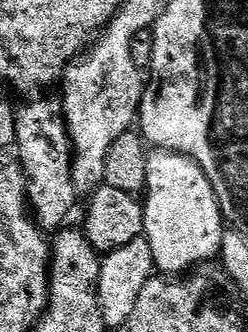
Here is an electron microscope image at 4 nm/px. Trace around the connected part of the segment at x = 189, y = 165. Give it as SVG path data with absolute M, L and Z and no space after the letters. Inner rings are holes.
M155 150L148 161L144 206L146 209L144 238L152 249L155 268L163 276L182 277L193 271L195 267L209 264L219 258L224 234L222 210L204 169L200 169L196 161L192 161L186 155L178 155L175 151Z

